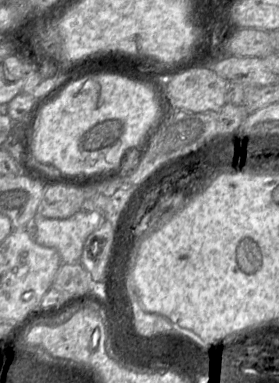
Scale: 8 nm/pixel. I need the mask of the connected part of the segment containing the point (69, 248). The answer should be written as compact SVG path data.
M80 210L66 219L34 216L36 239L40 245L57 250L62 263L80 263L87 237L102 223L102 215L96 211Z

